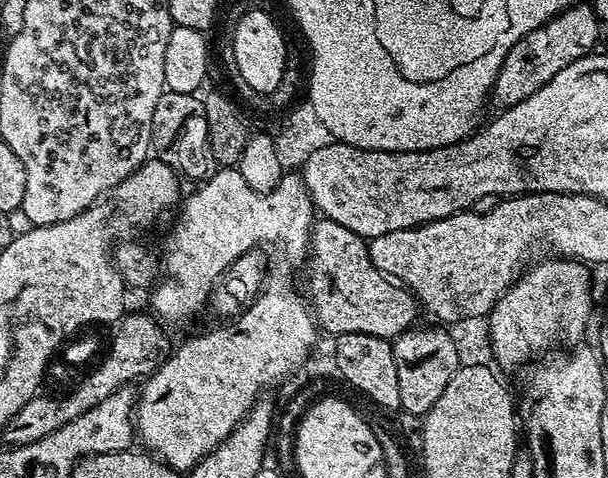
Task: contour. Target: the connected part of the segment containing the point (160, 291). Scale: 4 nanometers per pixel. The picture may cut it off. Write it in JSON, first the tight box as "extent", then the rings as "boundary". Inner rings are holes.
{"extent":[151,168,315,323],"boundary":[[[221,168],[198,186],[201,187],[190,198],[188,195],[180,203],[181,215],[178,216],[173,231],[165,238],[163,277],[151,290],[152,313],[166,323],[193,318],[204,306],[206,309],[218,279],[229,267],[234,266],[239,256],[243,256],[249,250],[264,247],[264,242],[269,246],[282,246],[289,258],[297,258],[300,254],[302,257],[309,248],[309,232],[315,221],[315,207],[309,199],[309,190],[305,187],[304,177],[282,177],[279,185],[271,192],[260,194],[247,184],[247,180],[243,180],[240,169]]]}

